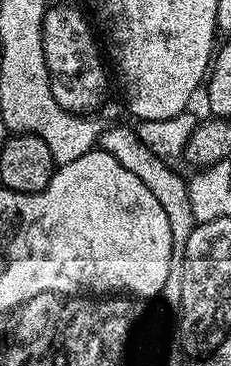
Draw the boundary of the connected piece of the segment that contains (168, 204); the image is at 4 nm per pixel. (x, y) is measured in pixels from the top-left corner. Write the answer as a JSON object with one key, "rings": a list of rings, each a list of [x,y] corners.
{"rings":[[[112,127],[103,130],[99,140],[99,148],[116,157],[120,165],[127,169],[134,177],[139,177],[147,186],[152,197],[160,202],[160,207],[168,216],[169,228],[174,234],[173,237],[173,260],[181,260],[183,249],[186,247],[186,237],[190,236],[192,229],[197,226],[191,195],[189,195],[188,181],[183,179],[172,169],[169,162],[153,153],[150,146],[146,145],[143,139],[138,135],[135,128]]]}

